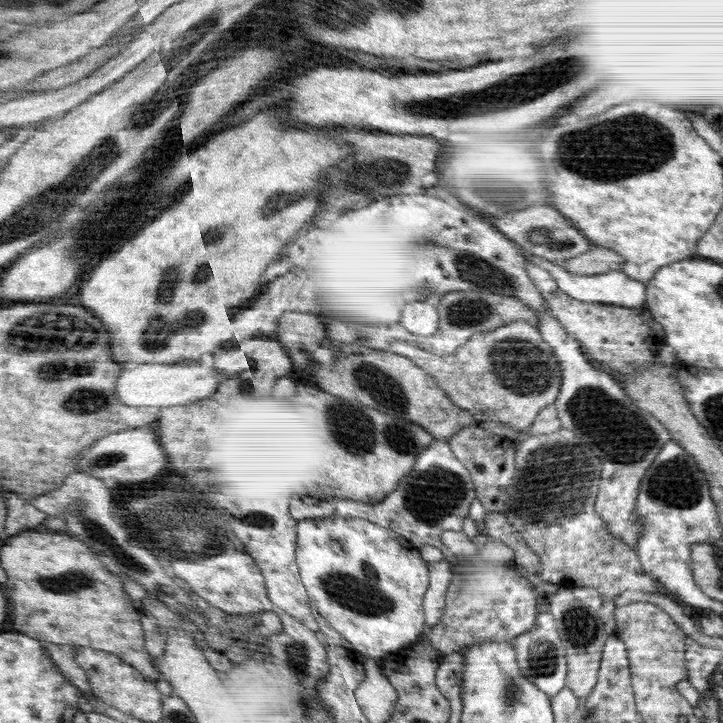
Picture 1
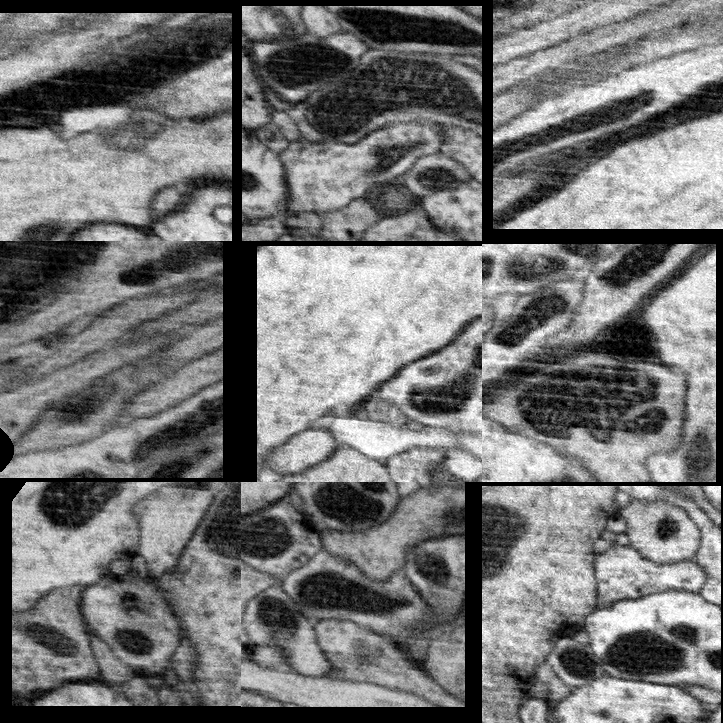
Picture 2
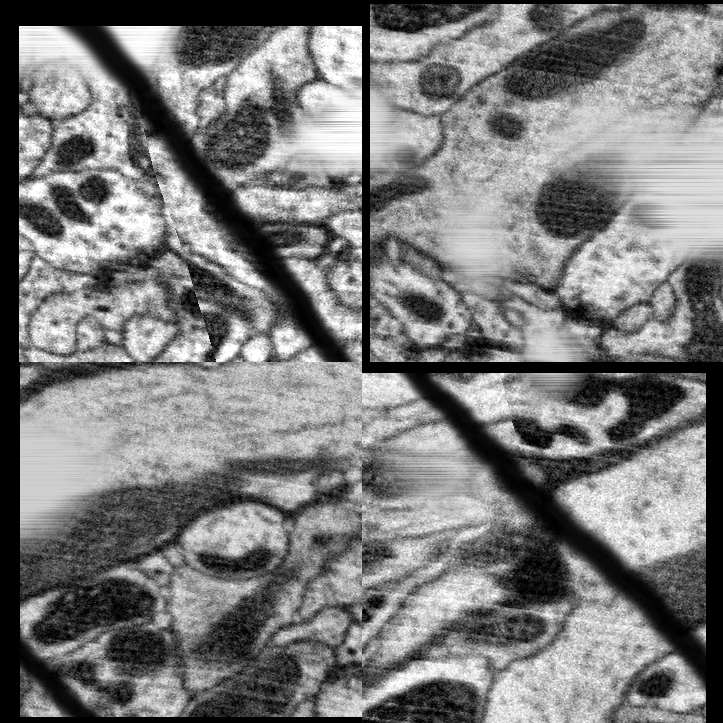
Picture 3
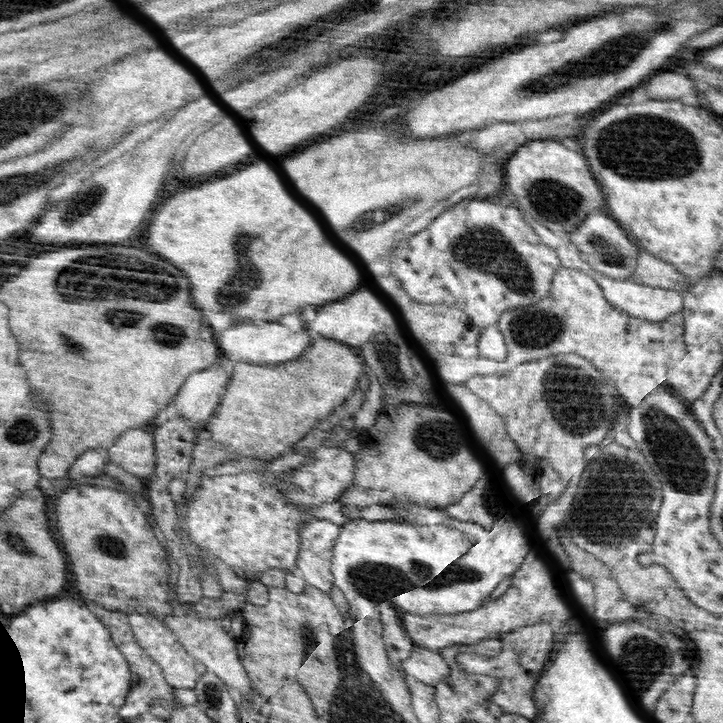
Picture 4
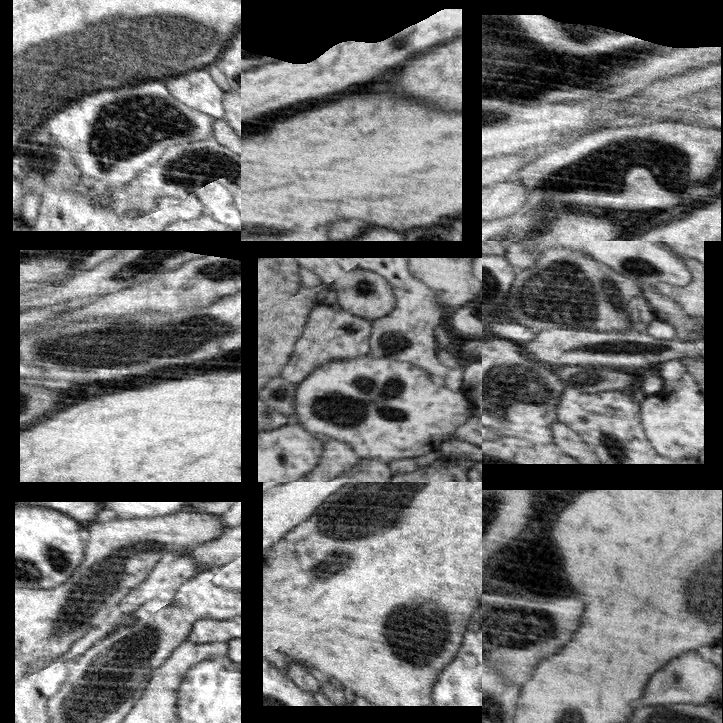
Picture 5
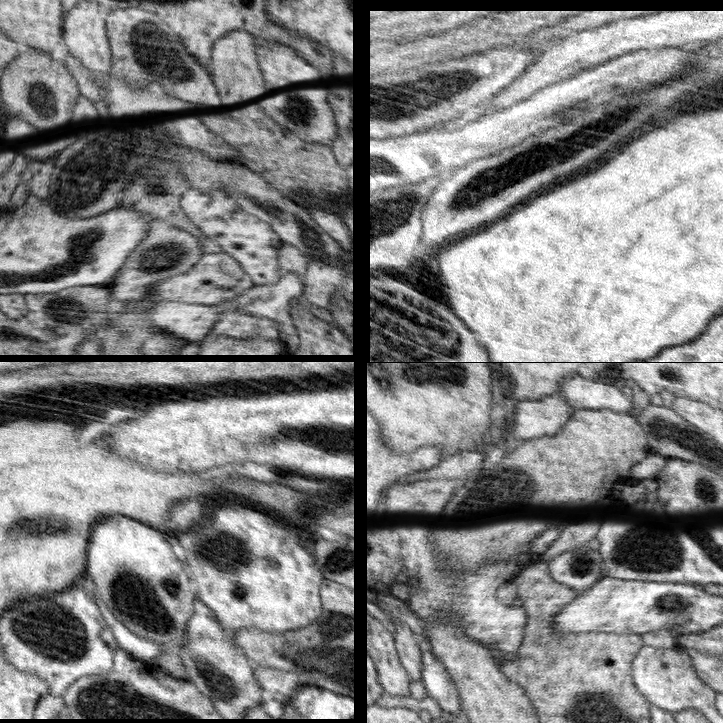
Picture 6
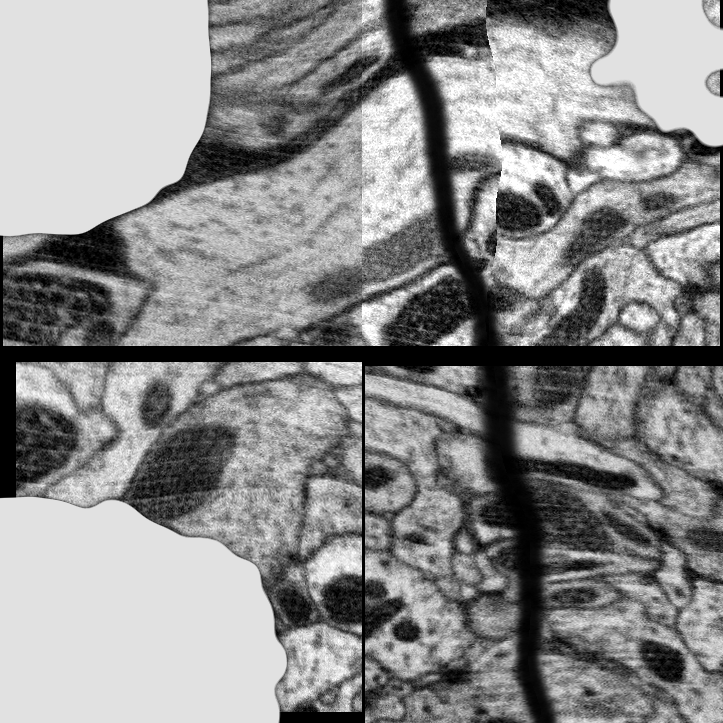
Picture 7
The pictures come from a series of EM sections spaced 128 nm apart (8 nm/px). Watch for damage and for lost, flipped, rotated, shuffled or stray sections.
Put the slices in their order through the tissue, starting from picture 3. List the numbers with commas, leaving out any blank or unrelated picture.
3, 5, 7, 2, 6, 4, 1

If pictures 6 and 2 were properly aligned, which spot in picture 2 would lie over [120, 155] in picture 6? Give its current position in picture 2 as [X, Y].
[372, 89]

